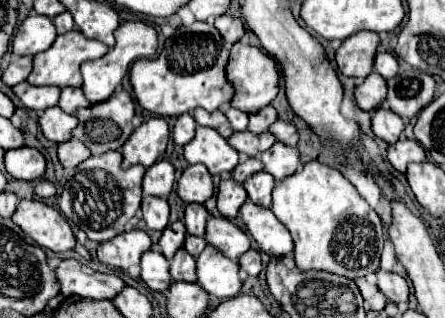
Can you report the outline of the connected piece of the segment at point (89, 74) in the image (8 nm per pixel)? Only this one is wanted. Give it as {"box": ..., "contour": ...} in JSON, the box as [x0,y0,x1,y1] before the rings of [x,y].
{"box":[81,21,157,103],"contour":[[[125,21],[123,25],[119,25],[117,31],[115,31],[115,39],[117,39],[117,43],[115,43],[113,49],[109,49],[107,55],[81,65],[83,93],[91,103],[101,103],[101,101],[109,99],[113,95],[115,87],[127,75],[131,63],[135,59],[141,59],[141,57],[153,57],[155,51],[157,51],[157,31],[151,25],[145,25],[141,21]]]}

